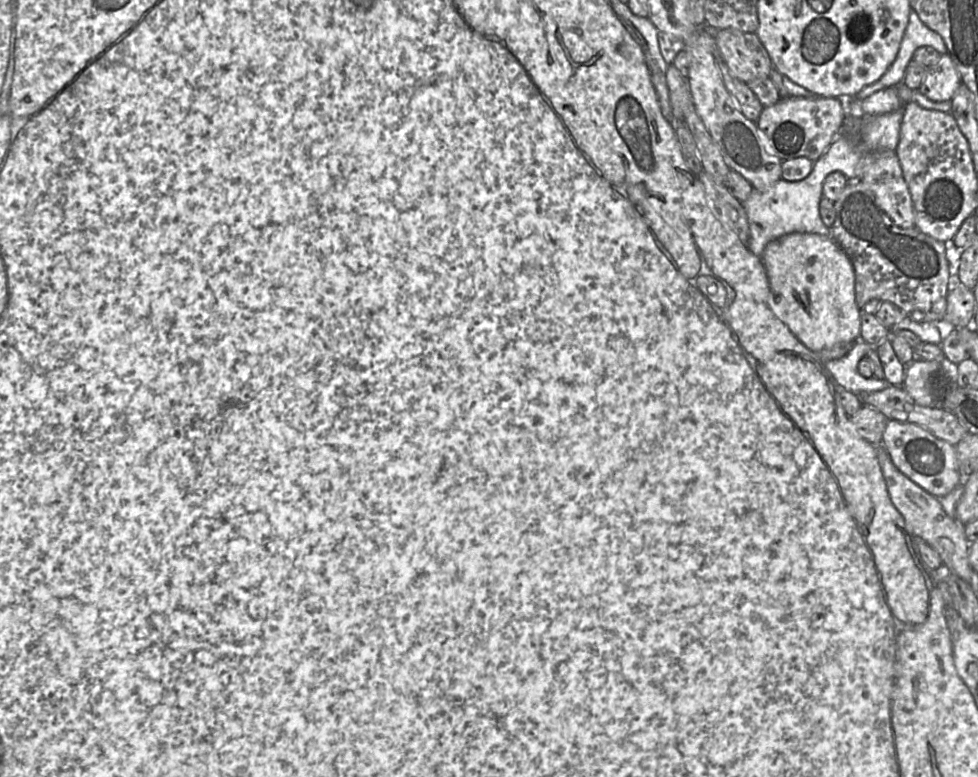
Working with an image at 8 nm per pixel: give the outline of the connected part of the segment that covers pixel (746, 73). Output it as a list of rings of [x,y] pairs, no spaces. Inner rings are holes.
[[[732,28],[715,30],[719,55],[730,73],[740,81],[770,77],[773,62],[757,33],[745,33]]]

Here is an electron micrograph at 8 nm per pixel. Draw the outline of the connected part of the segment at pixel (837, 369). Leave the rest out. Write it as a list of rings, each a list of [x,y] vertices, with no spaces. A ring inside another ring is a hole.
[[[858,340],[854,342],[852,349],[845,356],[829,360],[824,365],[835,382],[850,392],[884,390],[892,385],[886,379],[865,378],[858,371],[859,361],[872,349],[877,350],[877,345]]]

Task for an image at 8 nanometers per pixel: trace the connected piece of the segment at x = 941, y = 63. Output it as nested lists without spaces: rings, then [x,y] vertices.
[[[949,53],[941,54],[939,61],[926,68],[919,91],[935,102],[950,101],[961,84],[960,75]]]

